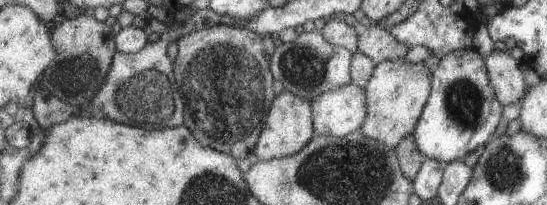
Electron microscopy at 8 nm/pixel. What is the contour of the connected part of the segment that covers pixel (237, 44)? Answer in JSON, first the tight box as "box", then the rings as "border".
{"box":[174,24,276,159],"border":[[[216,24],[204,29],[189,32],[176,39],[177,53],[174,72],[178,80],[183,106],[183,119],[189,131],[195,131],[195,139],[203,147],[214,148],[235,159],[246,159],[253,153],[255,144],[265,126],[266,114],[270,111],[273,99],[271,91],[270,55],[276,47],[269,34],[259,35],[239,26]]]}

